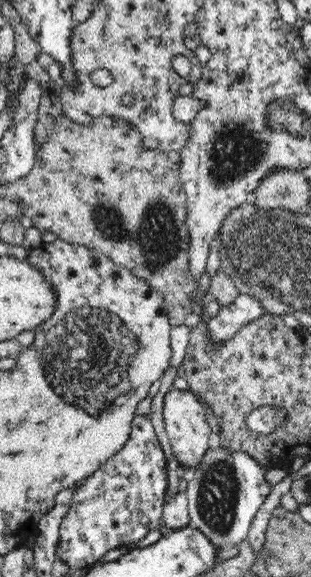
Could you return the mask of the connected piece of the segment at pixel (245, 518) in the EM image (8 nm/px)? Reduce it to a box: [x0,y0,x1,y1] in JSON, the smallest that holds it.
[181,448,271,550]

